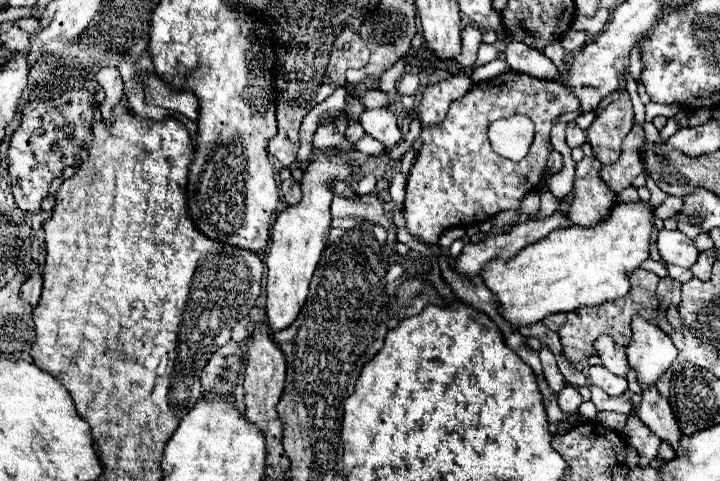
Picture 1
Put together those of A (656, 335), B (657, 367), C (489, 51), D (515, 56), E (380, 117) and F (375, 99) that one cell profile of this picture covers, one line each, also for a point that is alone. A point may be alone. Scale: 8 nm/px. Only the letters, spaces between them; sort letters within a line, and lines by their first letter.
A B
C
D
E
F

